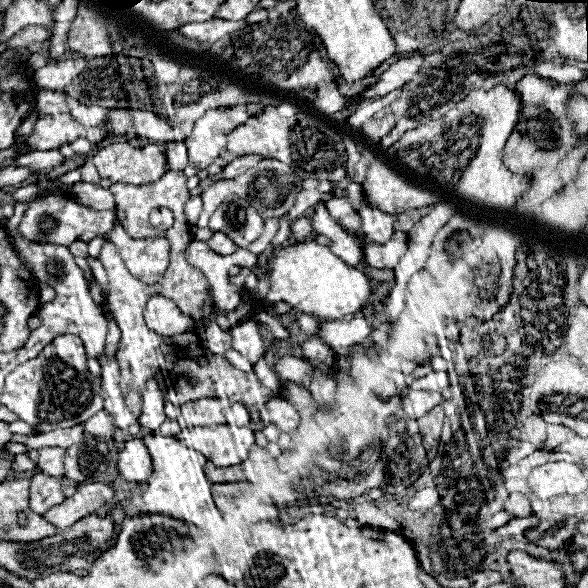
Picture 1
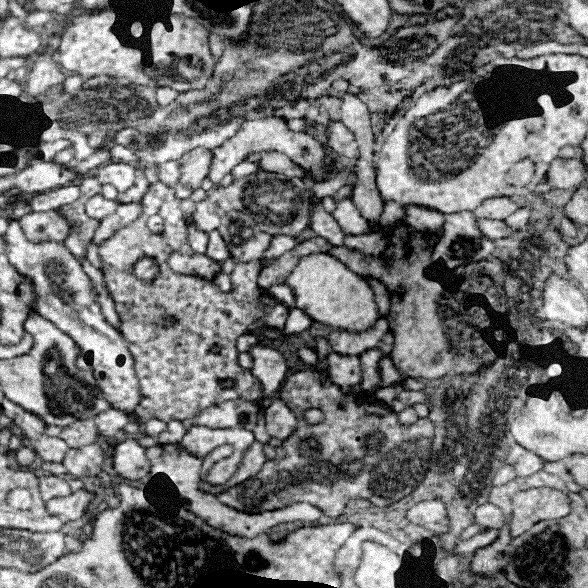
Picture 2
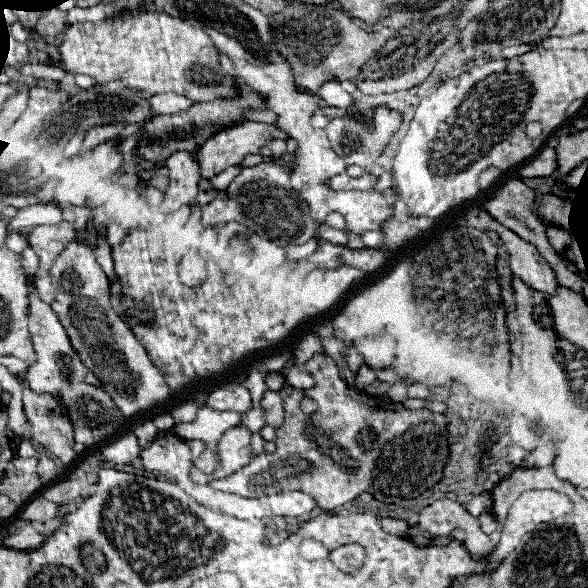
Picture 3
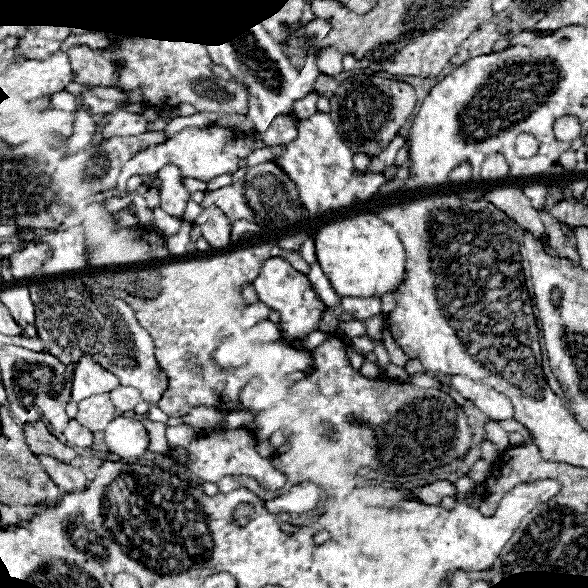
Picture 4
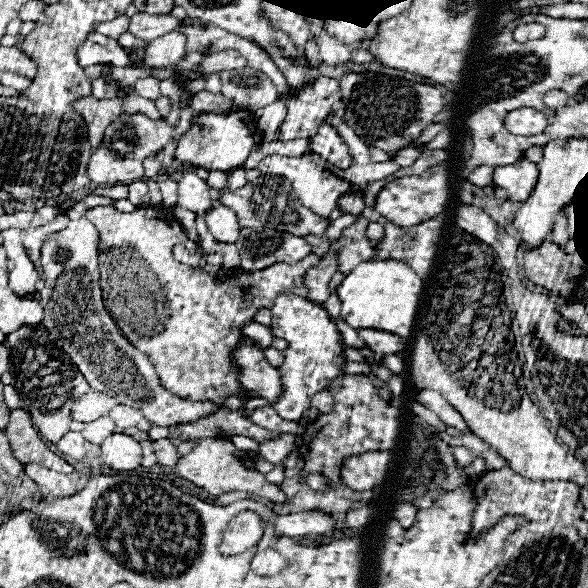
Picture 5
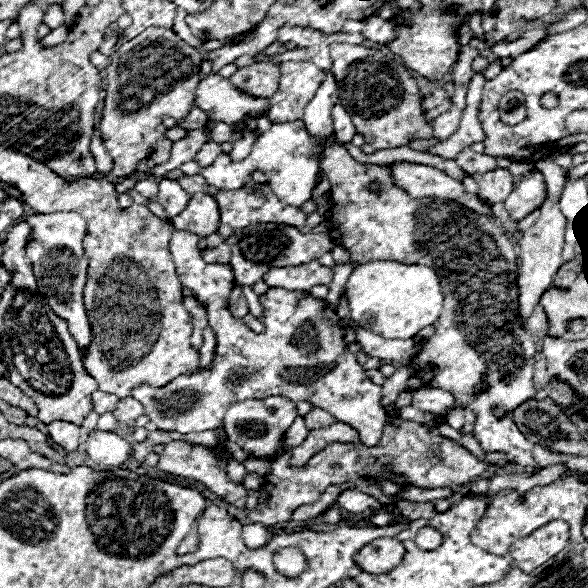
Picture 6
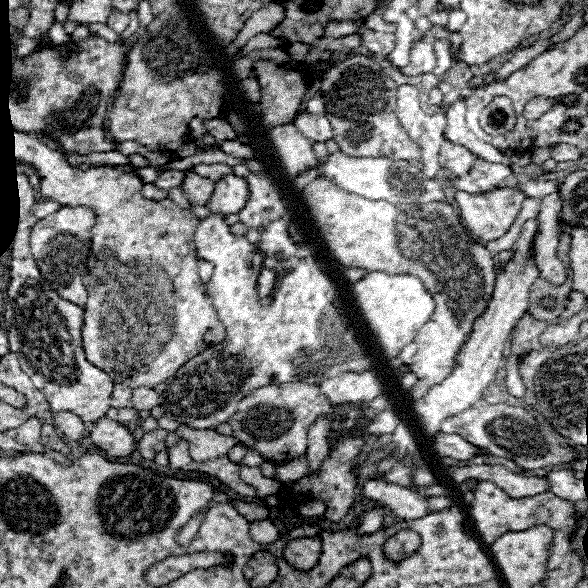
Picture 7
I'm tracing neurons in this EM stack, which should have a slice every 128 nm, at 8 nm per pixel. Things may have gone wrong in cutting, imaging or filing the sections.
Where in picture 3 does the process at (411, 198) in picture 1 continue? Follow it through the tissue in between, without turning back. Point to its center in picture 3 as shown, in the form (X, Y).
(482, 118)

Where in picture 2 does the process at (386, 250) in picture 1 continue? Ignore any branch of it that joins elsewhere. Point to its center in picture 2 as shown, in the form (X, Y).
(355, 344)

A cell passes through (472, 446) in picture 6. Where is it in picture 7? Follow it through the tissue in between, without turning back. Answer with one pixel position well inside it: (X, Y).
(475, 368)

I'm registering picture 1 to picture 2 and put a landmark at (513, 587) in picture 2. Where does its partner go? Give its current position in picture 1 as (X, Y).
(527, 569)

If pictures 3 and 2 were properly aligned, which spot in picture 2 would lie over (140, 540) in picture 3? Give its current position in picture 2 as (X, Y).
(143, 550)

